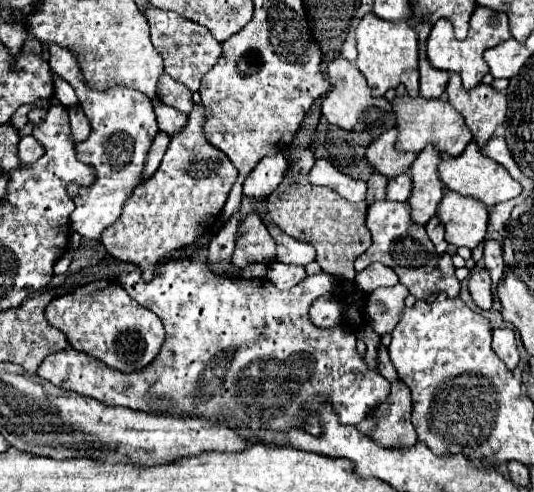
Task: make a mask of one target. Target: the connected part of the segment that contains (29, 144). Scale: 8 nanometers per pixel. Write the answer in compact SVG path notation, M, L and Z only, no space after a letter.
M22 136L20 144L18 144L18 156L22 162L32 164L38 158L42 158L42 154L44 154L44 146L34 136Z

